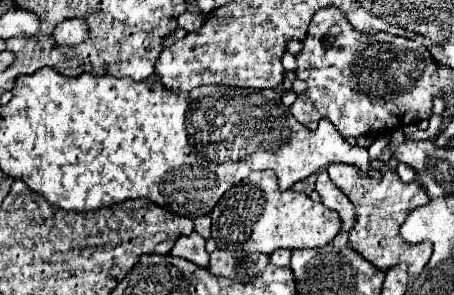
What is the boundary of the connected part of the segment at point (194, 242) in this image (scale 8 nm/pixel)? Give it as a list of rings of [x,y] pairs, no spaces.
[[[192,233],[192,235],[182,235],[178,237],[178,241],[174,243],[172,247],[172,253],[176,257],[184,257],[200,267],[208,267],[208,253],[204,249],[204,237],[198,235],[198,233]]]

